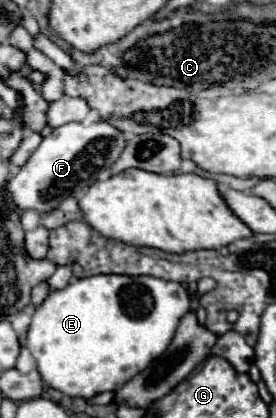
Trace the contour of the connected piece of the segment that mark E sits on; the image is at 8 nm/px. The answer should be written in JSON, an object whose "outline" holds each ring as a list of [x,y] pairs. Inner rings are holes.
{"outline":[[[99,274],[99,276],[89,276],[89,278],[77,278],[77,280],[71,280],[65,288],[53,290],[47,296],[47,300],[41,306],[37,306],[37,310],[33,314],[33,322],[31,322],[29,332],[27,332],[27,348],[35,356],[37,366],[39,366],[39,374],[41,374],[43,382],[49,388],[61,390],[67,396],[93,398],[93,396],[97,396],[101,392],[115,392],[127,380],[131,380],[137,372],[145,370],[157,356],[161,356],[165,352],[165,348],[171,344],[171,340],[175,336],[175,328],[177,328],[181,316],[189,310],[189,304],[191,304],[191,300],[187,296],[187,290],[179,282],[171,282],[171,280],[163,280],[163,278],[153,278],[153,276],[117,276],[117,274],[109,274],[109,276]]]}

